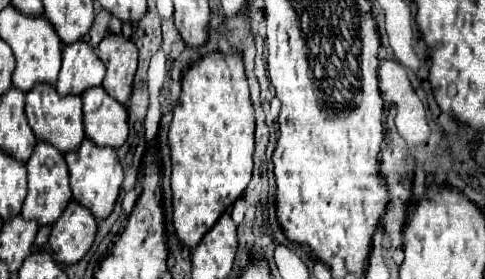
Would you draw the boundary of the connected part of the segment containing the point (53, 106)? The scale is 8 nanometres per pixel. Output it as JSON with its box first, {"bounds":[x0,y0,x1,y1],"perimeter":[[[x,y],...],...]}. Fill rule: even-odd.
{"bounds":[25,84,85,154],"perimeter":[[[37,84],[31,92],[27,92],[25,94],[25,114],[27,114],[29,126],[33,128],[37,142],[47,142],[55,146],[61,154],[77,150],[85,138],[81,104],[83,104],[81,98],[59,98],[59,94],[55,94],[55,88],[49,84]]]}

